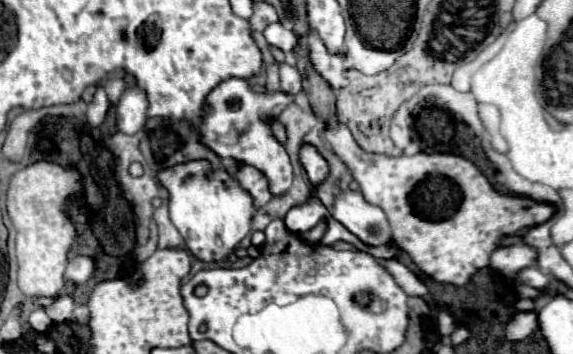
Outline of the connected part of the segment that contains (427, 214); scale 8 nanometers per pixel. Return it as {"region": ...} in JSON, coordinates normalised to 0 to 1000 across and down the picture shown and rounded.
{"region":[[[583,345],[579,356],[565,362],[562,379],[579,407],[583,429],[593,441],[593,452],[611,475],[618,508],[628,520],[628,537],[635,548],[635,565],[663,582],[681,627],[688,684],[716,718],[716,729],[726,740],[726,751],[747,774],[750,785],[792,808],[810,808],[827,768],[838,757],[853,751],[855,712],[869,695],[869,684],[890,661],[901,661],[914,644],[935,638],[953,627],[967,605],[967,582],[942,576],[911,554],[876,554],[869,548],[848,497],[813,446],[796,435],[723,435],[723,441],[663,441],[663,435],[642,435],[621,412],[621,395],[614,390],[611,367],[600,350]]]}

